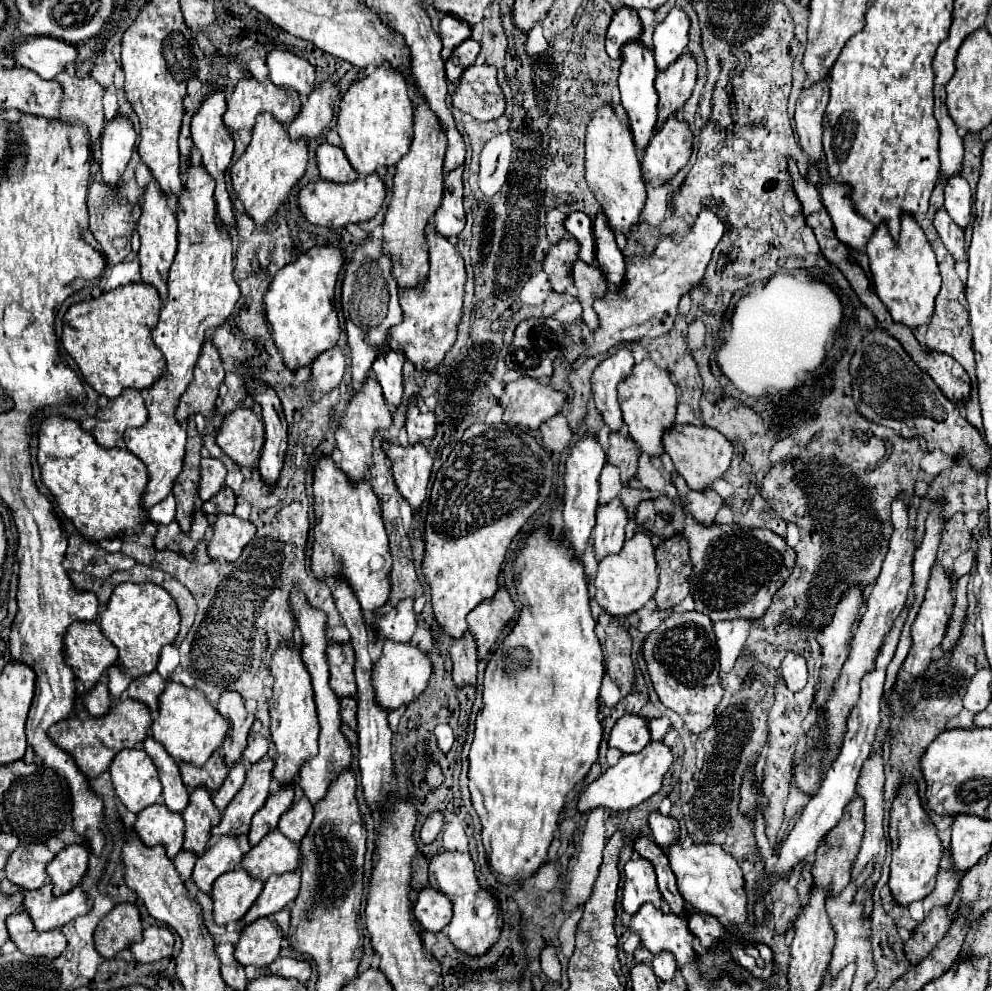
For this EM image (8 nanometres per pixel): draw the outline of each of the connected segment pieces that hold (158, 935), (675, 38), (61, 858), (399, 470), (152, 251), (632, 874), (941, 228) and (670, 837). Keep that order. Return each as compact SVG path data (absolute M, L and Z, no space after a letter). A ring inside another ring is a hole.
M149 927L143 931L143 941L133 943L129 949L139 963L155 963L165 957L171 957L173 945L173 933L167 927Z
M673 7L665 21L655 27L653 55L659 71L667 69L679 55L685 53L685 47L689 43L689 27L691 19L681 7Z
M69 845L47 865L47 875L53 883L53 895L65 895L79 885L89 865L89 849L85 845Z
M385 443L383 447L391 459L391 471L397 491L415 511L419 511L427 497L427 485L433 467L431 455L427 453L425 445L401 447Z
M151 179L149 187L143 191L141 199L141 217L137 223L137 233L141 237L141 249L139 249L139 261L141 261L141 277L145 283L157 287L161 299L165 301L167 293L167 277L169 277L169 267L175 259L177 253L177 219L175 213L167 207L167 199L161 193L159 185L155 179Z
M631 859L625 865L623 885L623 911L635 915L643 903L653 903L661 909L661 893L657 891L655 871L647 859Z
M943 207L937 209L933 225L935 225L943 245L947 247L947 251L955 257L955 261L963 261L967 257L965 249L963 249L963 231L961 231L961 227L957 227L957 223L953 223L953 219L949 219L949 213Z
M661 813L649 815L649 827L659 847L671 847L679 841L679 823L673 817L663 817Z

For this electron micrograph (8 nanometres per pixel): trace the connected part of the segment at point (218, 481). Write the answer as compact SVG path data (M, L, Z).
M215 457L201 459L199 499L201 501L211 499L213 495L217 495L217 491L221 491L223 485L225 485L225 465Z

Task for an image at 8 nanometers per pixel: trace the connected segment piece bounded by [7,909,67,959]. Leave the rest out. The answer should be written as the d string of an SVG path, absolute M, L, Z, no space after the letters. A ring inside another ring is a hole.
M17 909L13 915L7 917L7 931L17 949L29 957L55 959L67 947L65 935L57 929L37 933L33 929L33 923L29 921L29 915L23 909Z

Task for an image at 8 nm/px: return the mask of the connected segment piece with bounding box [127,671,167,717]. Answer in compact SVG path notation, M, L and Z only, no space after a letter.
M153 671L145 677L133 679L127 693L131 699L143 701L151 709L151 715L157 717L159 715L159 697L161 697L161 691L165 691L165 683L167 683L167 679L161 677L157 671Z

